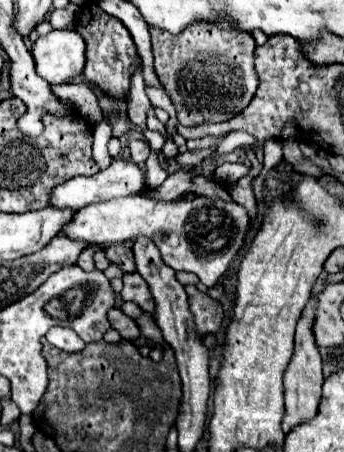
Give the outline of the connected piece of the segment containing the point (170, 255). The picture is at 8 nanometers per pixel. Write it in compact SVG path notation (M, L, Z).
M142 196L112 198L80 208L72 214L72 224L64 228L64 236L72 240L86 240L88 244L110 246L116 242L148 236L160 248L162 260L176 272L194 272L202 284L214 286L216 280L228 270L230 260L246 244L248 212L240 204L230 204L220 198L212 200L198 196L190 202L152 202Z

